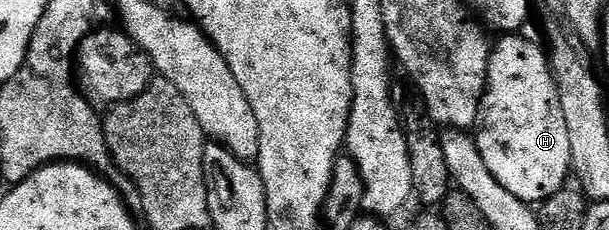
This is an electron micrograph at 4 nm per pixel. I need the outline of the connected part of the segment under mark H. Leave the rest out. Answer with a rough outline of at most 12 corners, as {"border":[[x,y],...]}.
{"border":[[514,32],[490,51],[478,151],[541,204],[572,174],[547,51]]}

